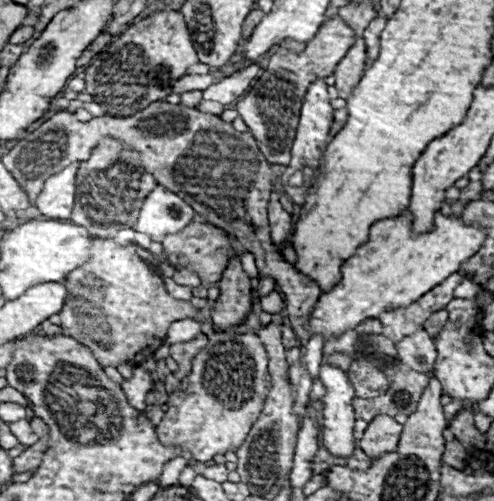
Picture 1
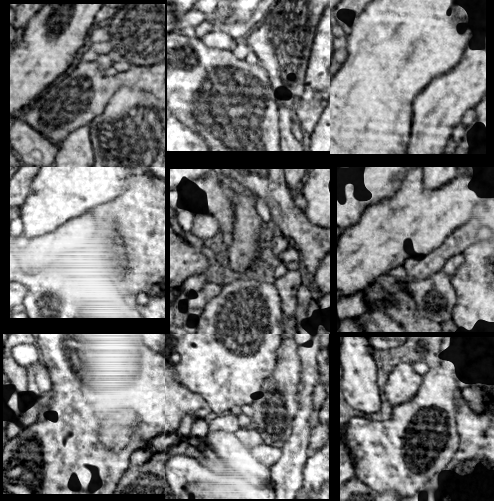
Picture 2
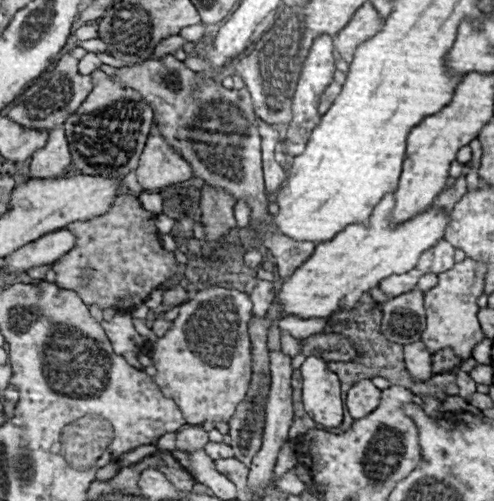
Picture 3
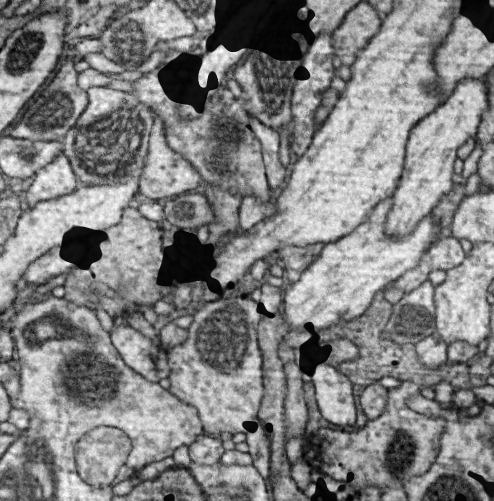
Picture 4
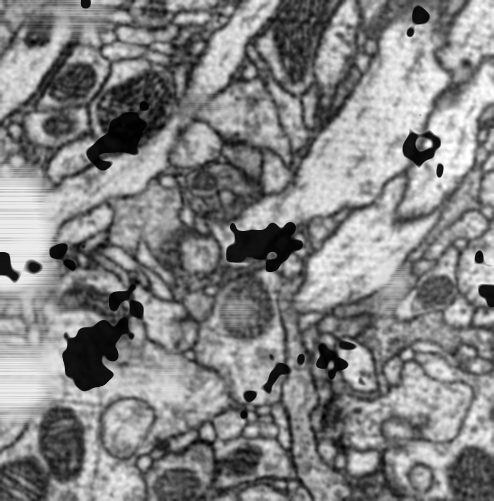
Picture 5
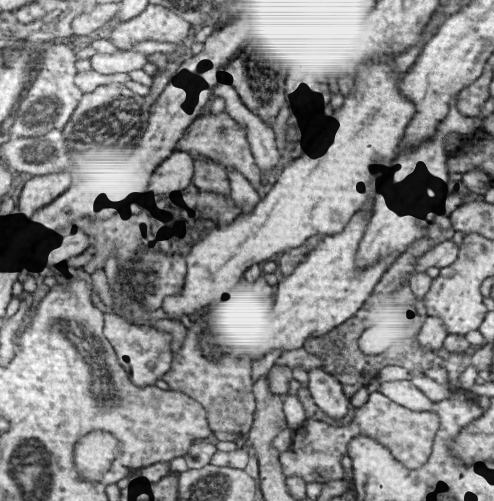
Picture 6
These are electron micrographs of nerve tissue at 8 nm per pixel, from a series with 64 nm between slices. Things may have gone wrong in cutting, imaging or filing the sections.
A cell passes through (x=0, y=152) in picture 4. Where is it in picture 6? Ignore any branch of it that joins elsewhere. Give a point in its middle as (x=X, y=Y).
(x=37, y=156)

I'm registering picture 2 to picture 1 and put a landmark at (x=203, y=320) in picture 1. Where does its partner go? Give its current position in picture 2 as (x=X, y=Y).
(x=220, y=272)

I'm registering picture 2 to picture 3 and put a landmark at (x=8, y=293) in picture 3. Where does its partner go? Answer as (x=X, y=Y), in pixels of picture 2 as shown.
(x=40, y=279)

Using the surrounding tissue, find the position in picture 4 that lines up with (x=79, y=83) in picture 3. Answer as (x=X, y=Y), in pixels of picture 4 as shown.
(x=78, y=98)

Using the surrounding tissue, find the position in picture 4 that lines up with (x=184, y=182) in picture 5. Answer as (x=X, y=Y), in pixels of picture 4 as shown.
(x=161, y=211)

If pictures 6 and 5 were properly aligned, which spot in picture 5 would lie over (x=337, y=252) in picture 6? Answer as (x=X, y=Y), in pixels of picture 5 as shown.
(x=366, y=223)

